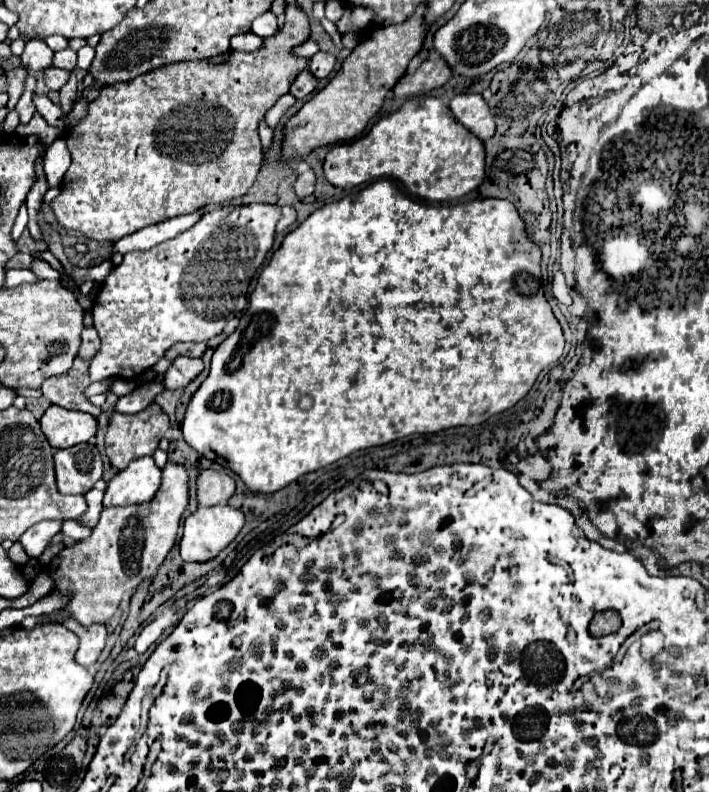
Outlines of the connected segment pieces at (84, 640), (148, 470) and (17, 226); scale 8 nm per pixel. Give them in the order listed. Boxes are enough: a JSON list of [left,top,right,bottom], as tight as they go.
[[59,619,107,667],[105,457,161,507],[11,202,28,242]]

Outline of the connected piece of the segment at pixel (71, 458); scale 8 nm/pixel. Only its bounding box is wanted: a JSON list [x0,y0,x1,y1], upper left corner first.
[55,443,103,495]

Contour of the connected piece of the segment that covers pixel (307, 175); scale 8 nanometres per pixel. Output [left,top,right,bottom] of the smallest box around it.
[293,169,315,201]

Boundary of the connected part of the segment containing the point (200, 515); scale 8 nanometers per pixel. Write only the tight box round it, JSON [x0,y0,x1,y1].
[179,505,245,563]

